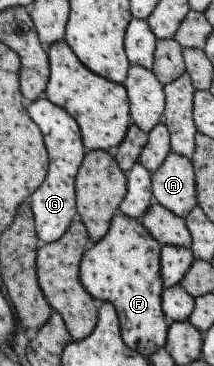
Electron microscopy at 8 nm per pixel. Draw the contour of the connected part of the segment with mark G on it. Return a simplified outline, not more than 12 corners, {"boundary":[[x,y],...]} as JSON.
{"boundary":[[27,102],[49,168],[28,198],[42,243],[78,217],[75,177],[86,149],[69,111]]}

